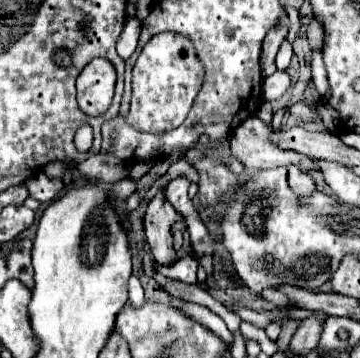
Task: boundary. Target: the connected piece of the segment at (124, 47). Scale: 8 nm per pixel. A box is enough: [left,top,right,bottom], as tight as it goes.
[116,17,140,61]

